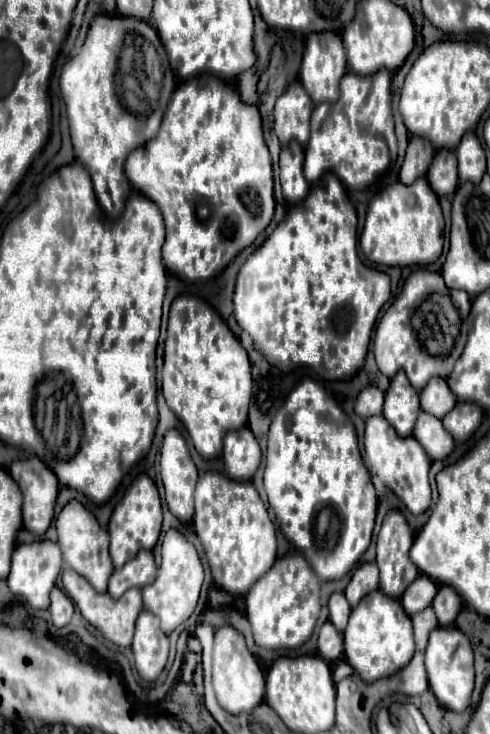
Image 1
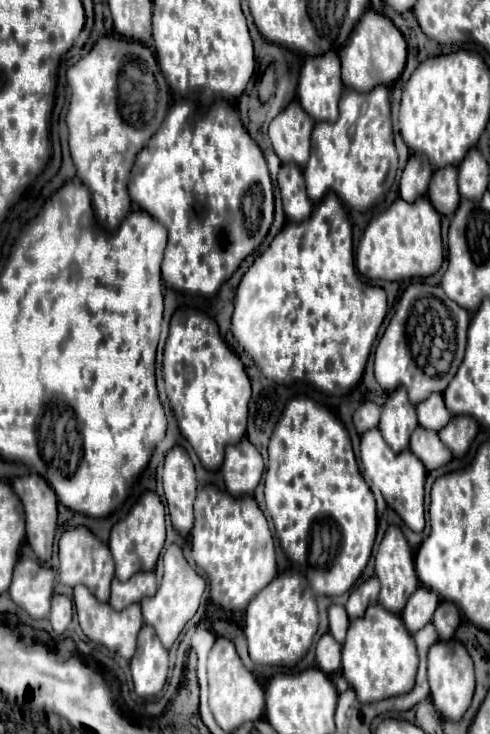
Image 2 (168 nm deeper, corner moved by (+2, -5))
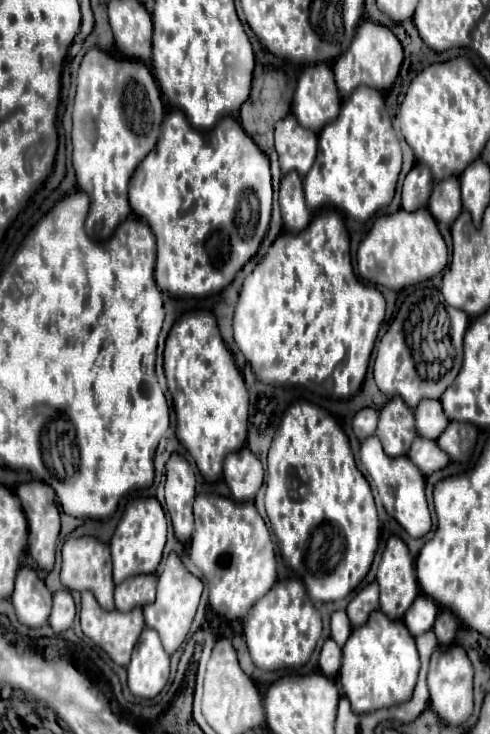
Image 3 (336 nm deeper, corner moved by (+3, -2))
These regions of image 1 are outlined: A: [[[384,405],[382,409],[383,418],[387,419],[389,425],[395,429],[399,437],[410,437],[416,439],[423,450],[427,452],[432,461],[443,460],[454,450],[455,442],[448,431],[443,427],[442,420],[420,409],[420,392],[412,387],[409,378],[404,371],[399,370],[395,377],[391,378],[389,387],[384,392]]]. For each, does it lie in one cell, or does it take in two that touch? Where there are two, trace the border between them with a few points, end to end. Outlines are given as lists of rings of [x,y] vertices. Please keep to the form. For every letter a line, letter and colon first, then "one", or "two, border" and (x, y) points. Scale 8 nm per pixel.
A: two, border (421, 409), (411, 428), (412, 435)

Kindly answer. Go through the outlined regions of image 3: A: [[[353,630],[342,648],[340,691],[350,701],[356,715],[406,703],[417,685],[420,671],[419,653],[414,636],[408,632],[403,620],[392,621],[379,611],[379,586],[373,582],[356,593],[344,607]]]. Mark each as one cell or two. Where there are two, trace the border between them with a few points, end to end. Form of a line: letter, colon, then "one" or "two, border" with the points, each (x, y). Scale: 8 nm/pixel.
A: two, border (378, 610), (374, 610), (363, 624), (353, 628)

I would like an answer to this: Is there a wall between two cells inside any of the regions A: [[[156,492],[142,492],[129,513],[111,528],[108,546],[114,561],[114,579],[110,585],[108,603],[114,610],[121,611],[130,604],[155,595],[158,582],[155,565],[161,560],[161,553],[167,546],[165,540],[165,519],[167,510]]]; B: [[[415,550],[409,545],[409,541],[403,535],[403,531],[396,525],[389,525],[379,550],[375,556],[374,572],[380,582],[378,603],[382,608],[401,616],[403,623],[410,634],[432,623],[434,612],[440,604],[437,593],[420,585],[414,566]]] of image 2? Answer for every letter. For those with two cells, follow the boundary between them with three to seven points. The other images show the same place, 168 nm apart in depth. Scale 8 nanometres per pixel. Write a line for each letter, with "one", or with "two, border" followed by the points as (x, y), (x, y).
A: two, border (154, 570), (137, 571), (124, 581), (120, 581), (116, 577), (114, 578)
B: two, border (419, 584), (407, 599), (400, 614)

